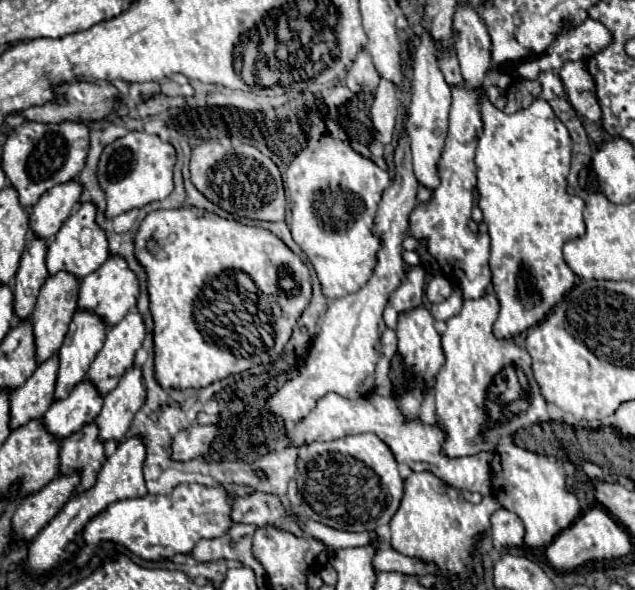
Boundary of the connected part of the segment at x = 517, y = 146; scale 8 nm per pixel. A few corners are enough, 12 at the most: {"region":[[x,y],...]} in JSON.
{"region":[[480,100],[498,338],[578,282],[572,140],[548,102]]}

